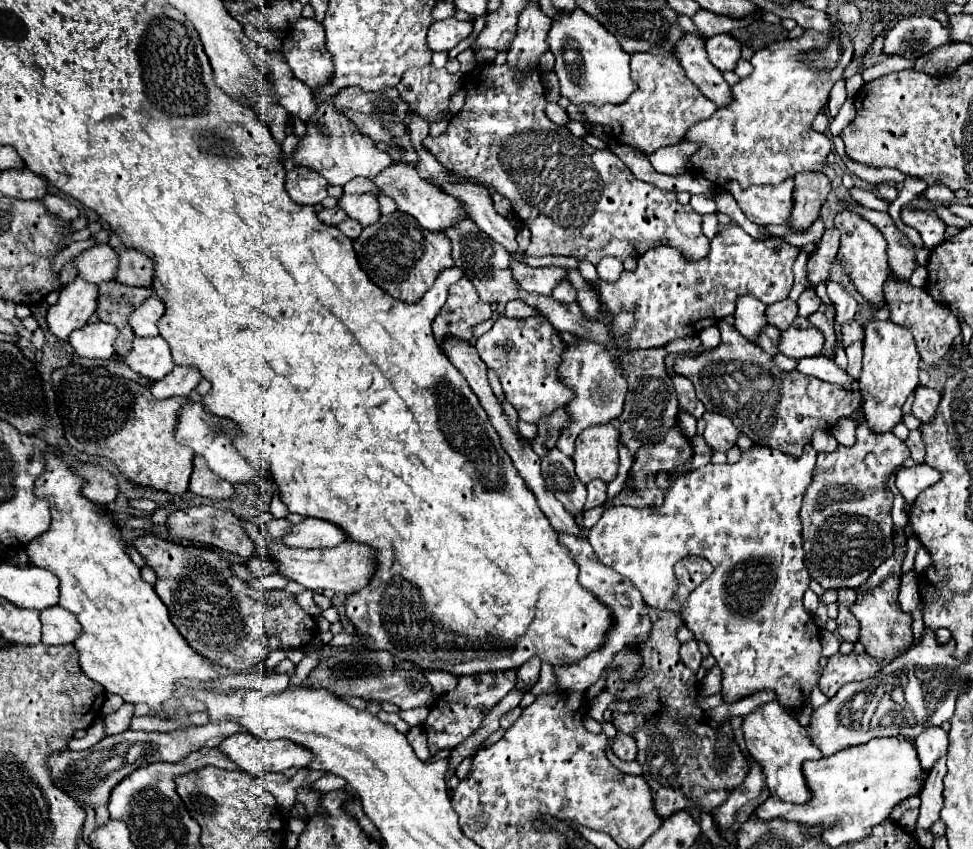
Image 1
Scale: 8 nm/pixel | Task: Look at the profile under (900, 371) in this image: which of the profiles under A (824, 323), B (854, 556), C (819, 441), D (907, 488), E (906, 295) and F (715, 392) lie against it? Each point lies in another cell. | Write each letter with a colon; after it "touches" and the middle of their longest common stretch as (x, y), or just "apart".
A: apart
B: touches (868, 426)
C: apart
D: apart
E: touches (911, 336)
F: touches (861, 398)

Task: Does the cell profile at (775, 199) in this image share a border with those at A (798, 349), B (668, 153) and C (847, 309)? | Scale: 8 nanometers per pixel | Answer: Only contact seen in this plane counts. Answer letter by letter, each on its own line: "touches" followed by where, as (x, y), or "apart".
A: apart
B: apart
C: apart

